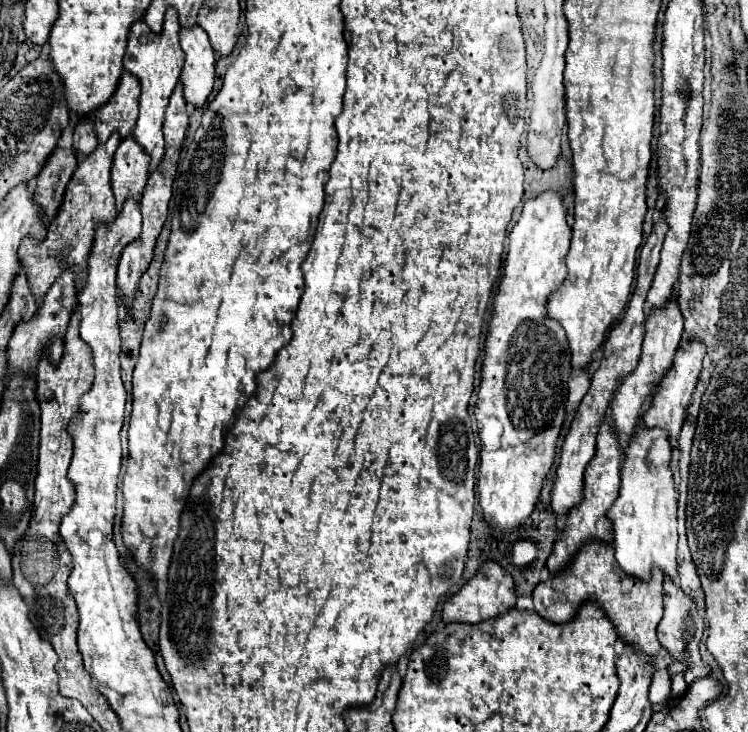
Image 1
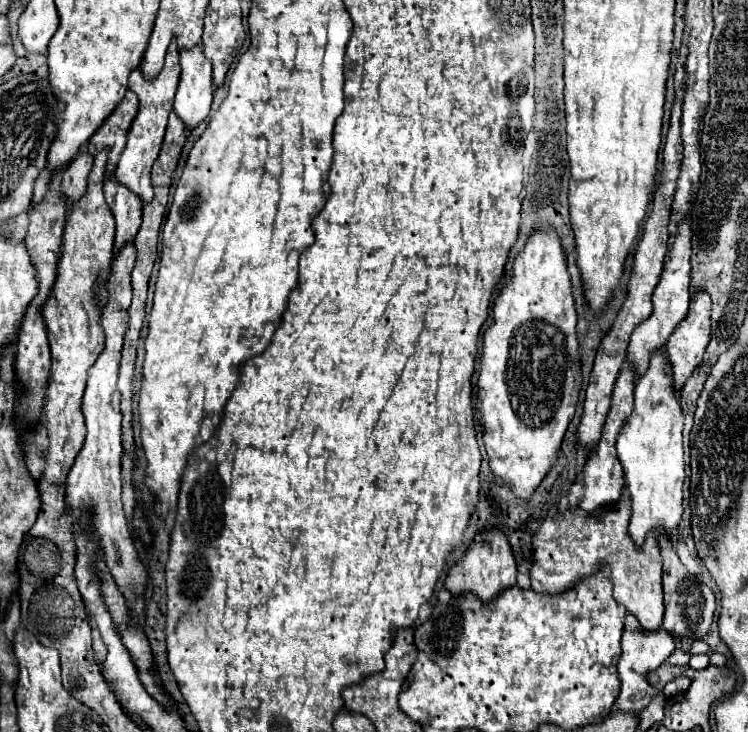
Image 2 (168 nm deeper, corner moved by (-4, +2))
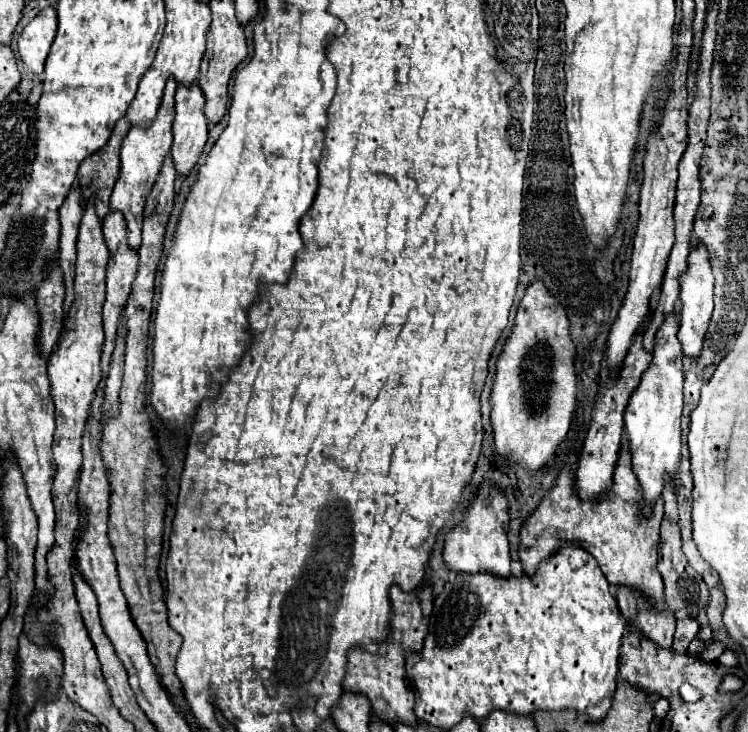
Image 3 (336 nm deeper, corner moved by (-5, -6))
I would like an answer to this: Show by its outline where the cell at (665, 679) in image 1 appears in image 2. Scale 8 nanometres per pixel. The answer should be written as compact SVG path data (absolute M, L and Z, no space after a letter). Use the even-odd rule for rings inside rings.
M675 638L675 640L677 640L677 648L675 648L675 652L673 652L667 660L669 660L669 664L673 664L673 666L687 666L687 664L689 664L689 654L679 648L679 638Z

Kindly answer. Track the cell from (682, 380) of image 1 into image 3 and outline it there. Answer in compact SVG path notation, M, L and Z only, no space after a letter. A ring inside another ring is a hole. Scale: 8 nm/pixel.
M696 244L694 250L690 250L688 254L688 268L686 272L680 276L680 300L682 300L682 312L680 312L680 330L678 330L678 338L682 342L684 354L690 356L692 360L700 354L702 350L702 342L704 342L704 334L712 316L712 288L714 282L708 282L708 250L704 248L704 244Z

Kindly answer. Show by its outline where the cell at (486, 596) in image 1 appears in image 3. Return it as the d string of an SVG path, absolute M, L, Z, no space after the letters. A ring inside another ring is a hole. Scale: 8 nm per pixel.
M492 486L488 490L492 502L484 506L484 490L476 494L470 508L464 514L464 520L456 524L444 540L444 560L450 570L456 572L492 572L496 576L510 576L510 546L508 546L508 500L502 488Z

